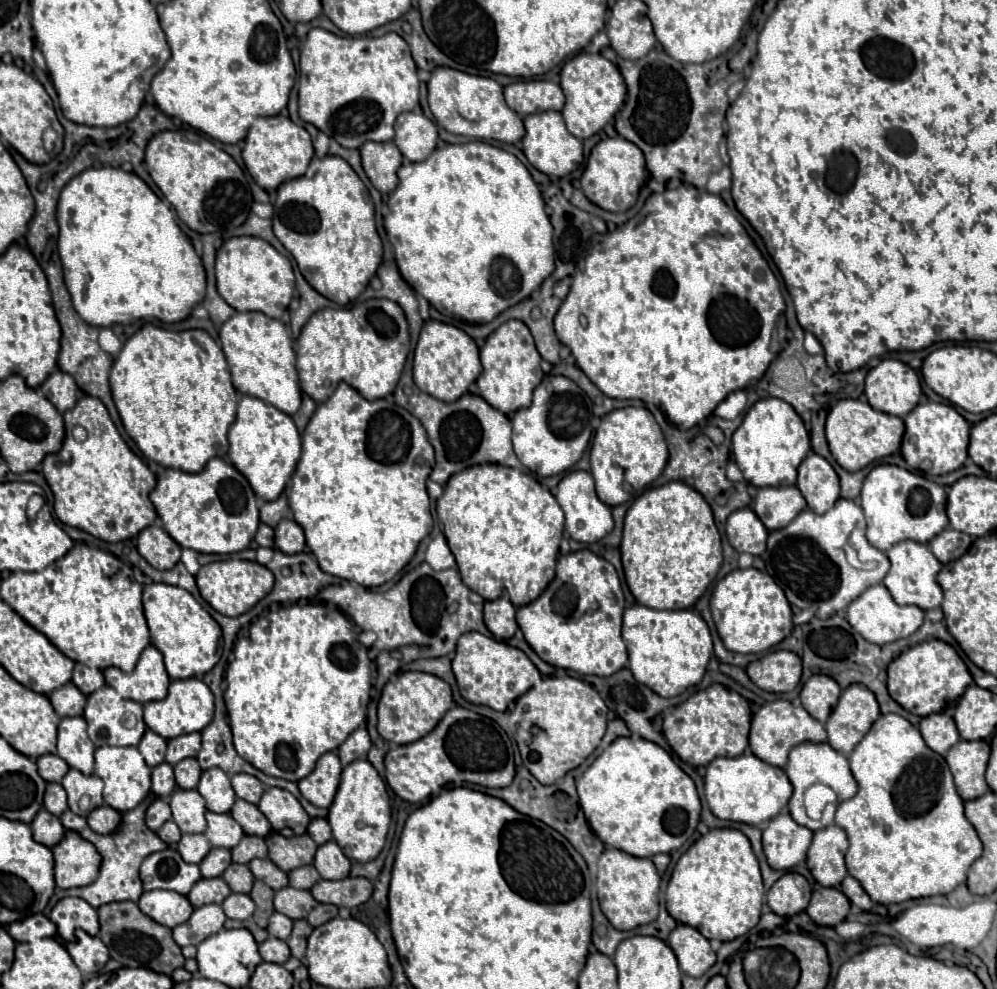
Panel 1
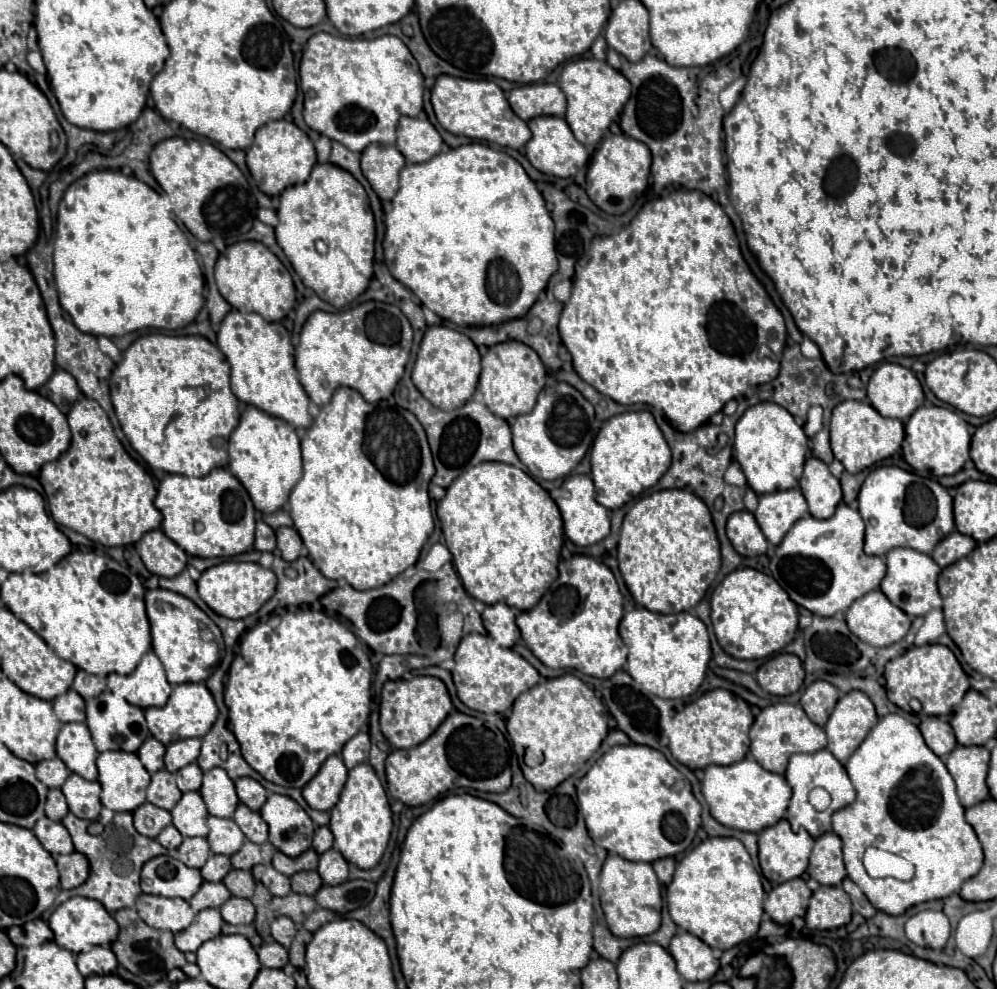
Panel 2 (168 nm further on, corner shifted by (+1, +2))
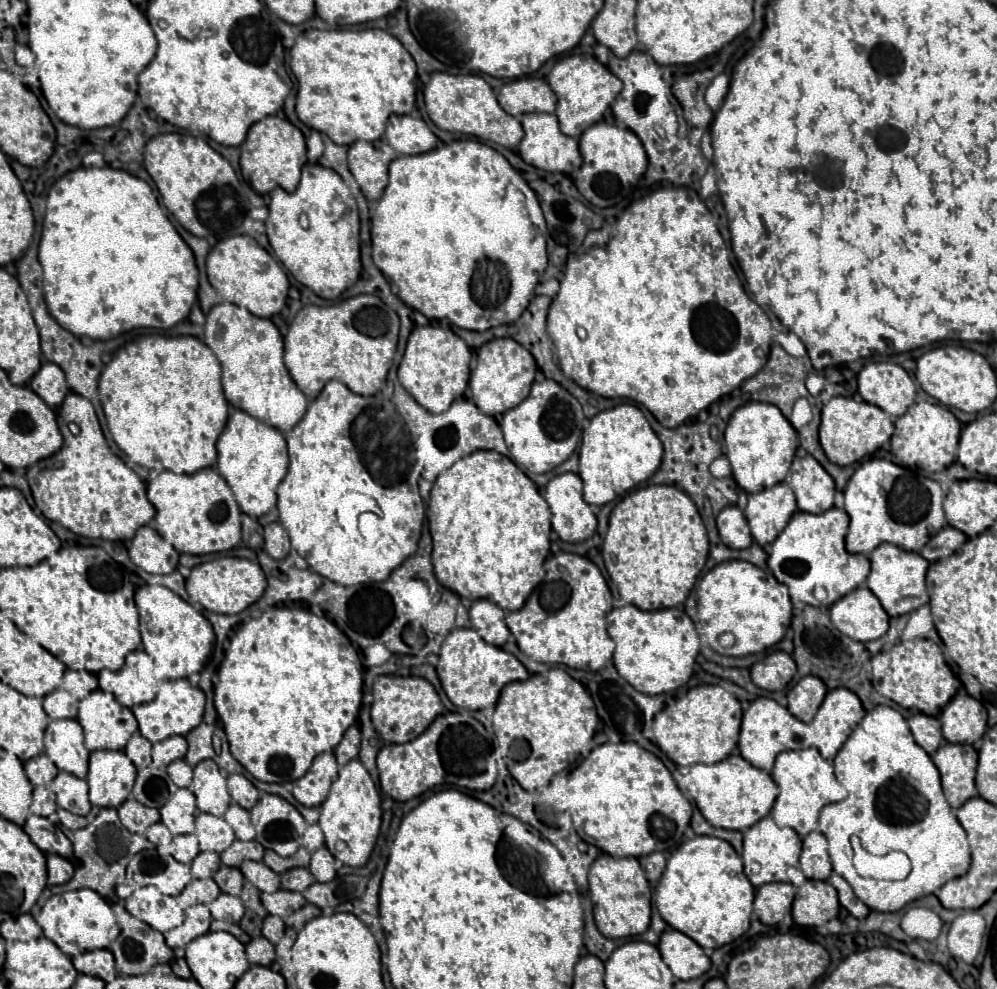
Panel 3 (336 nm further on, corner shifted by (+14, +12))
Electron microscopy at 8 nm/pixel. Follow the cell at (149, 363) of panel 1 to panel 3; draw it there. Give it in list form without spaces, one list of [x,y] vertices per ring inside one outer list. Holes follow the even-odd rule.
[[[138,335],[120,347],[98,381],[100,403],[116,445],[130,461],[148,469],[168,469],[174,473],[194,473],[216,465],[216,441],[228,419],[228,401],[220,383],[220,363],[212,349],[192,335],[164,337]]]

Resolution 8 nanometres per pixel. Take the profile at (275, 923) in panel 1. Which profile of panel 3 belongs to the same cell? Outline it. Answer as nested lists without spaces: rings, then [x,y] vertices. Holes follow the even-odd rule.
[[[268,915],[268,917],[264,919],[264,923],[262,923],[262,935],[264,935],[268,941],[272,941],[274,945],[282,939],[284,931],[286,931],[286,925],[284,925],[284,921],[282,921],[278,915]]]

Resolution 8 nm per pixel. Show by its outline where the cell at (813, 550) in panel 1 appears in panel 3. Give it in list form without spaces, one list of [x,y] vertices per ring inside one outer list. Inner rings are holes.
[[[832,507],[824,513],[806,513],[796,511],[784,531],[776,537],[776,541],[770,545],[768,555],[768,569],[772,575],[788,585],[794,597],[798,597],[802,603],[808,605],[832,605],[852,589],[864,585],[868,573],[870,573],[870,559],[862,553],[848,553],[846,551],[846,537],[848,531],[848,515],[844,509]],[[824,587],[826,599],[818,601],[814,597],[814,589]]]

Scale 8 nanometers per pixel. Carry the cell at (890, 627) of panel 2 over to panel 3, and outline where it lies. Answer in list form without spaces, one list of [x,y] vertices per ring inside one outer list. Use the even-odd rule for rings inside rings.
[[[858,587],[830,607],[836,629],[854,641],[872,641],[888,631],[890,615],[868,587]]]

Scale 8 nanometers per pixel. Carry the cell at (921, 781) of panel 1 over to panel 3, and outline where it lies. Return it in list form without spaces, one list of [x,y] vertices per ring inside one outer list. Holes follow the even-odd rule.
[[[878,705],[872,711],[868,711],[864,715],[864,719],[860,721],[860,725],[846,739],[846,743],[842,745],[838,755],[832,757],[828,763],[836,771],[836,779],[840,781],[840,785],[846,787],[848,797],[844,801],[830,803],[820,811],[818,831],[828,841],[828,853],[830,853],[834,871],[840,873],[840,877],[844,877],[852,885],[856,897],[860,897],[860,901],[864,901],[870,909],[884,911],[884,913],[898,911],[906,903],[910,903],[918,897],[936,893],[936,889],[940,889],[946,881],[950,881],[952,877],[960,877],[968,871],[970,849],[968,849],[966,833],[942,793],[940,773],[938,773],[936,765],[932,763],[930,755],[914,741],[906,719],[896,709],[892,709],[888,705]],[[852,835],[858,835],[862,839],[864,849],[868,849],[870,853],[884,855],[892,849],[906,853],[912,861],[910,875],[902,881],[878,881],[878,879],[860,877],[852,865],[852,847],[850,847]]]

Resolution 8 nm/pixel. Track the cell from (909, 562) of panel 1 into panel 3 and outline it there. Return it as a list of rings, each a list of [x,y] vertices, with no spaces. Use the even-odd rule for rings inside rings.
[[[882,543],[870,553],[872,571],[868,575],[868,589],[880,599],[882,607],[890,617],[898,617],[904,613],[910,613],[918,609],[920,605],[928,603],[928,591],[926,591],[926,571],[928,561],[920,557],[920,553],[904,551],[892,543]]]

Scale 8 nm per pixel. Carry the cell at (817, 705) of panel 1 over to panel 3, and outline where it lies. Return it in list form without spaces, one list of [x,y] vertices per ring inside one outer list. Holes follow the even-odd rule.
[[[808,675],[802,677],[790,691],[788,691],[788,709],[794,717],[798,717],[804,723],[810,723],[816,715],[828,687],[820,677]]]

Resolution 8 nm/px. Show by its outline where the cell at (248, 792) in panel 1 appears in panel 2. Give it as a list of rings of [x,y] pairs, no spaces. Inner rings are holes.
[[[237,779],[237,797],[243,805],[247,805],[253,811],[259,811],[267,799],[267,791],[255,781],[255,779]]]

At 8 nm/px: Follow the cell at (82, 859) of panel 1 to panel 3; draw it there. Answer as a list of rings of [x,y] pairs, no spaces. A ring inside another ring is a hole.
[[[50,853],[46,859],[48,859],[48,883],[60,885],[60,883],[66,883],[72,877],[74,865],[72,865],[70,859],[60,857],[56,853]]]

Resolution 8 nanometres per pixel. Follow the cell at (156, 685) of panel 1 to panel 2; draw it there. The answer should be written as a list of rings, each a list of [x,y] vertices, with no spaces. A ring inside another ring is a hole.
[[[145,653],[141,663],[131,675],[107,675],[109,691],[127,699],[135,707],[163,707],[169,699],[171,685],[165,677],[165,669],[155,653]]]

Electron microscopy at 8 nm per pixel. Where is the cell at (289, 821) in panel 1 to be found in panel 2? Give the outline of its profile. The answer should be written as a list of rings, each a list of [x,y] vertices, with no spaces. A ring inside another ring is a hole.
[[[271,795],[259,813],[269,825],[269,841],[277,851],[297,857],[301,851],[311,849],[315,827],[297,801],[285,795]]]

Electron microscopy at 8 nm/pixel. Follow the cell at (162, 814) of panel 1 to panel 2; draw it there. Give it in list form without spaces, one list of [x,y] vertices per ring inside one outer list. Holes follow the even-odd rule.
[[[143,803],[133,811],[133,825],[141,835],[155,839],[167,825],[171,825],[171,813],[151,803]]]

